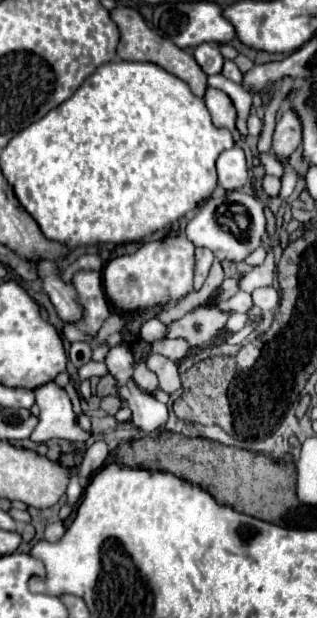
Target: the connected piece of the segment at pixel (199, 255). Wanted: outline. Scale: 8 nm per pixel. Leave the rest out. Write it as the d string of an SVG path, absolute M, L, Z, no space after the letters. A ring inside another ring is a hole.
M196 247L196 283L194 283L194 289L198 291L210 271L210 265L214 261L214 255L210 249L206 247Z

